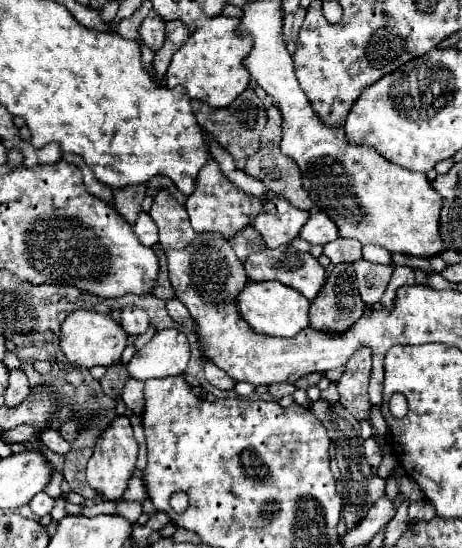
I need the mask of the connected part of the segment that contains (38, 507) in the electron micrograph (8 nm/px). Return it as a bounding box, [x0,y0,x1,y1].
[29,492,55,516]

